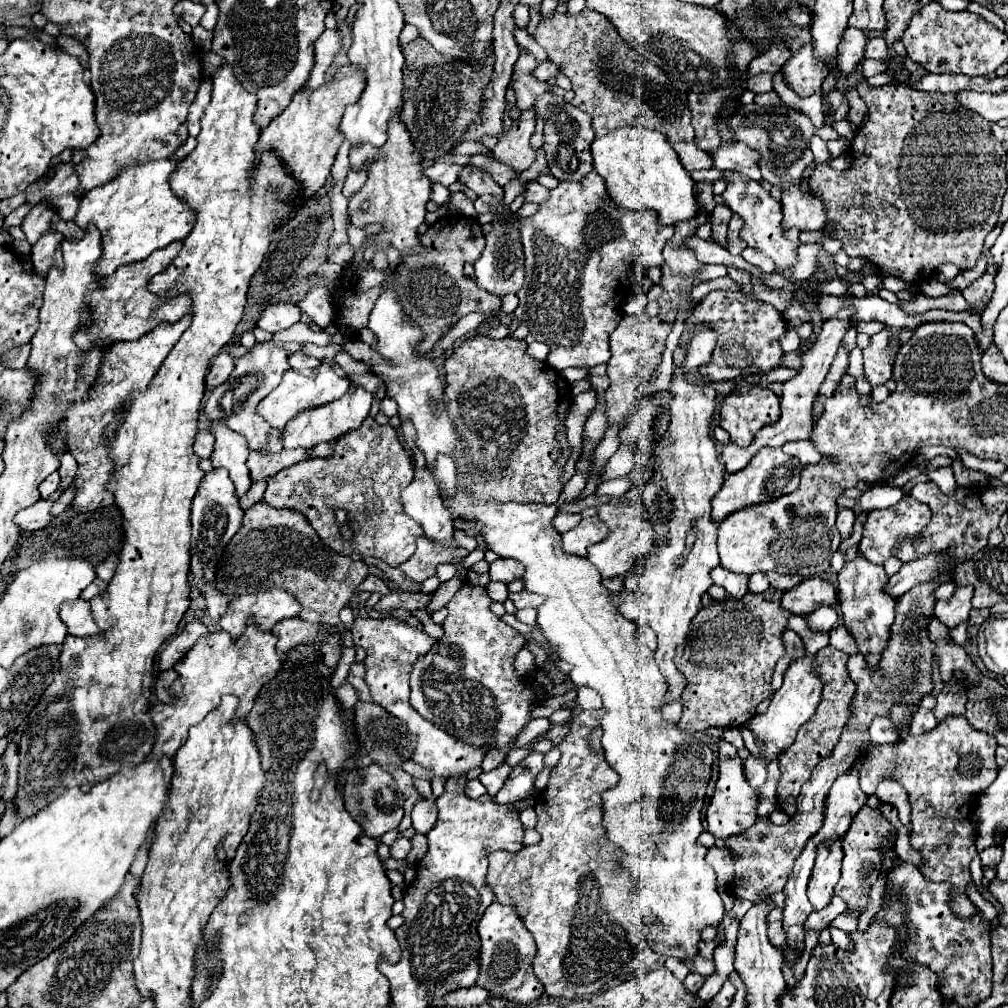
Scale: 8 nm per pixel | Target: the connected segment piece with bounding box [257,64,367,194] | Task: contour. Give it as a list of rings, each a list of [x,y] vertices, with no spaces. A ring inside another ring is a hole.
[[[347,64],[341,66],[335,76],[323,86],[315,90],[303,86],[293,94],[289,106],[279,116],[275,116],[267,128],[263,128],[263,134],[257,142],[257,152],[275,148],[277,154],[285,160],[285,166],[295,172],[293,176],[305,184],[305,190],[309,190],[309,194],[315,194],[321,186],[325,186],[335,162],[335,154],[341,146],[339,122],[343,110],[347,104],[357,102],[357,94],[363,92],[365,82],[365,72],[353,64]]]

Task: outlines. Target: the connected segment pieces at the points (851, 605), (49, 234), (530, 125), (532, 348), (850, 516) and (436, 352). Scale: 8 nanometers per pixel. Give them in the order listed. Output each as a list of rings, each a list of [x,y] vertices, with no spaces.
[[[855,558],[843,566],[837,576],[839,580],[839,608],[843,614],[843,622],[851,636],[855,638],[859,652],[865,656],[869,668],[877,670],[881,662],[881,654],[887,650],[891,640],[891,626],[895,622],[895,600],[885,592],[889,576],[883,566],[871,564],[867,558]]]
[[[47,230],[45,236],[41,236],[37,240],[37,244],[33,244],[33,250],[31,250],[31,260],[33,260],[33,266],[47,274],[47,270],[53,266],[53,260],[57,260],[57,248],[61,244],[63,236],[61,232],[57,230]]]
[[[529,110],[521,114],[521,118],[511,126],[509,132],[499,134],[497,146],[491,150],[493,158],[513,168],[517,174],[527,170],[537,158],[535,148],[531,146],[533,132],[535,132],[535,112]]]
[[[533,342],[533,344],[527,346],[527,354],[531,358],[535,358],[535,360],[545,360],[547,354],[549,354],[549,348],[545,344],[541,344],[541,342]]]
[[[839,510],[839,514],[837,514],[837,530],[839,530],[839,534],[841,534],[841,538],[845,540],[845,538],[849,538],[849,534],[851,534],[851,528],[853,528],[853,520],[855,520],[855,514],[851,512],[851,510]]]
[[[475,312],[463,316],[463,318],[449,330],[449,334],[443,336],[443,338],[437,342],[437,346],[435,346],[427,356],[429,356],[429,358],[437,358],[437,356],[441,356],[441,354],[443,354],[447,348],[451,348],[461,336],[473,332],[473,330],[481,324],[481,320],[483,320],[483,316],[481,316],[481,314],[475,314]]]

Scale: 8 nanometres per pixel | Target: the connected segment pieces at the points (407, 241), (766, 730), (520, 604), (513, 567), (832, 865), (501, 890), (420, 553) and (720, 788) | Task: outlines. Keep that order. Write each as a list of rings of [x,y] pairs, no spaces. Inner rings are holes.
[[[399,114],[393,116],[393,122],[389,122],[389,138],[381,148],[373,146],[357,146],[351,150],[349,160],[351,168],[357,170],[365,160],[377,158],[367,170],[367,182],[357,192],[355,196],[349,198],[349,222],[355,224],[357,228],[367,228],[369,224],[381,224],[381,232],[377,234],[367,234],[367,246],[365,250],[385,250],[385,248],[395,248],[399,254],[423,254],[425,246],[419,242],[417,228],[425,222],[427,214],[427,202],[431,200],[431,180],[423,176],[421,170],[421,156],[415,152],[407,128],[401,124]],[[367,200],[369,208],[367,212],[359,210],[359,204]]]
[[[805,644],[801,646],[801,652],[803,652],[803,656],[797,658],[797,660],[793,660],[793,662],[789,664],[789,668],[787,668],[787,672],[785,672],[785,676],[783,676],[783,686],[775,692],[775,696],[773,696],[769,708],[767,708],[767,714],[763,714],[763,716],[753,716],[753,720],[751,720],[751,730],[753,730],[753,734],[755,734],[755,736],[761,736],[761,738],[765,740],[763,754],[765,754],[769,760],[773,760],[781,750],[785,750],[785,746],[793,744],[799,726],[805,724],[805,722],[813,716],[815,708],[817,708],[819,702],[821,702],[823,682],[821,682],[819,674],[815,672],[815,666],[813,666],[815,656],[807,652]]]
[[[525,590],[519,594],[509,594],[509,598],[513,600],[515,608],[537,608],[541,604],[541,596],[525,592]]]
[[[497,558],[493,564],[491,564],[491,570],[489,570],[489,576],[491,580],[495,582],[503,582],[503,584],[511,584],[513,580],[521,578],[521,564],[517,560],[509,560],[509,558]],[[513,578],[513,580],[509,580]]]
[[[825,844],[825,848],[817,852],[817,864],[807,888],[807,896],[815,910],[823,910],[831,902],[833,888],[841,876],[841,860],[841,844]]]
[[[581,709],[581,714],[573,718],[571,726],[569,726],[569,732],[567,736],[557,744],[557,748],[561,750],[561,760],[559,764],[551,770],[551,778],[549,778],[549,784],[547,788],[537,796],[537,804],[535,804],[535,812],[537,812],[537,826],[535,830],[541,834],[541,842],[535,844],[535,846],[527,846],[527,848],[521,848],[519,852],[493,852],[489,856],[489,872],[487,872],[487,882],[491,886],[491,890],[495,892],[497,898],[511,898],[513,904],[517,906],[517,914],[523,918],[523,924],[525,928],[533,934],[535,938],[535,944],[537,944],[537,954],[535,954],[535,960],[533,960],[533,970],[535,970],[535,976],[539,978],[539,982],[543,984],[545,988],[545,994],[551,996],[551,998],[569,998],[569,1000],[575,1000],[575,998],[583,998],[583,996],[589,996],[589,994],[595,994],[599,992],[607,982],[619,978],[619,976],[625,976],[625,974],[639,974],[639,972],[645,972],[645,970],[651,970],[657,966],[657,962],[661,960],[661,956],[653,950],[653,944],[649,942],[649,934],[651,934],[651,926],[661,926],[661,920],[657,916],[649,916],[649,920],[645,922],[643,916],[637,916],[631,912],[629,908],[629,890],[625,890],[625,896],[613,896],[615,894],[615,888],[617,884],[631,884],[631,878],[623,866],[623,850],[617,848],[609,838],[607,838],[607,832],[603,828],[603,804],[601,804],[601,794],[609,788],[613,788],[619,780],[617,772],[609,768],[609,764],[605,762],[603,754],[597,754],[589,748],[587,744],[587,738],[591,734],[591,730],[595,726],[599,726],[599,718],[601,718],[601,709]]]
[[[421,536],[417,540],[415,554],[397,568],[405,574],[405,578],[409,578],[413,582],[423,582],[423,580],[427,580],[427,578],[431,578],[435,574],[437,564],[453,562],[457,556],[465,558],[467,550],[457,546],[457,552],[441,552],[441,548],[433,548],[433,544],[429,544],[429,540],[425,540]]]
[[[721,738],[719,740],[719,778],[715,784],[715,794],[705,814],[707,830],[721,840],[725,840],[727,836],[733,836],[735,832],[743,832],[757,818],[757,806],[759,806],[759,792],[745,778],[743,760],[739,758],[737,748]]]

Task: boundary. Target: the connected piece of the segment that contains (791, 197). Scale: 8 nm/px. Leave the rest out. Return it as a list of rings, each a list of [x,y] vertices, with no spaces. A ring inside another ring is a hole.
[[[793,186],[783,192],[783,228],[799,228],[799,232],[817,232],[825,226],[825,208],[821,204],[821,198],[809,194],[801,194],[801,186]]]

